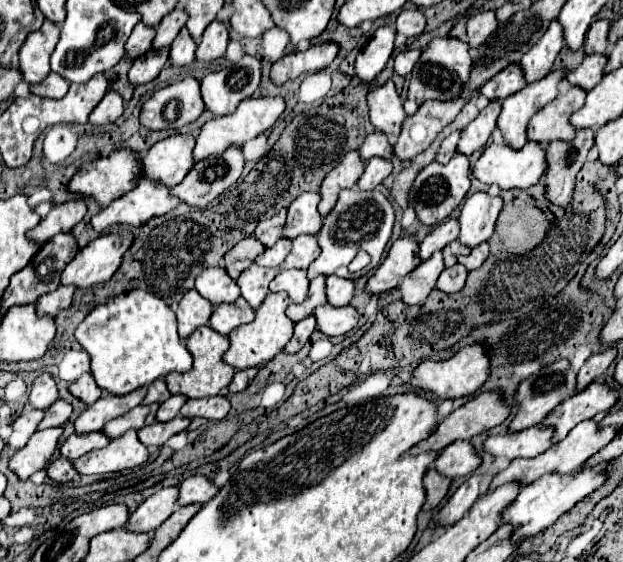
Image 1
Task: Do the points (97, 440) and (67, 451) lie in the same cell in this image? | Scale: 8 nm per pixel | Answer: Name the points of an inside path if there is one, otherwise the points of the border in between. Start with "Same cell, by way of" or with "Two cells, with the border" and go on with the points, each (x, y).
Same cell, by way of (65, 448)

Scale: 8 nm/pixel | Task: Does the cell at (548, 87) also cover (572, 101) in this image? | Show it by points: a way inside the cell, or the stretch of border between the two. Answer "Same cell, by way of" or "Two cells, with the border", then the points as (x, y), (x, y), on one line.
Two cells, with the border (529, 140), (527, 136), (528, 123), (540, 109), (554, 101), (559, 94)

